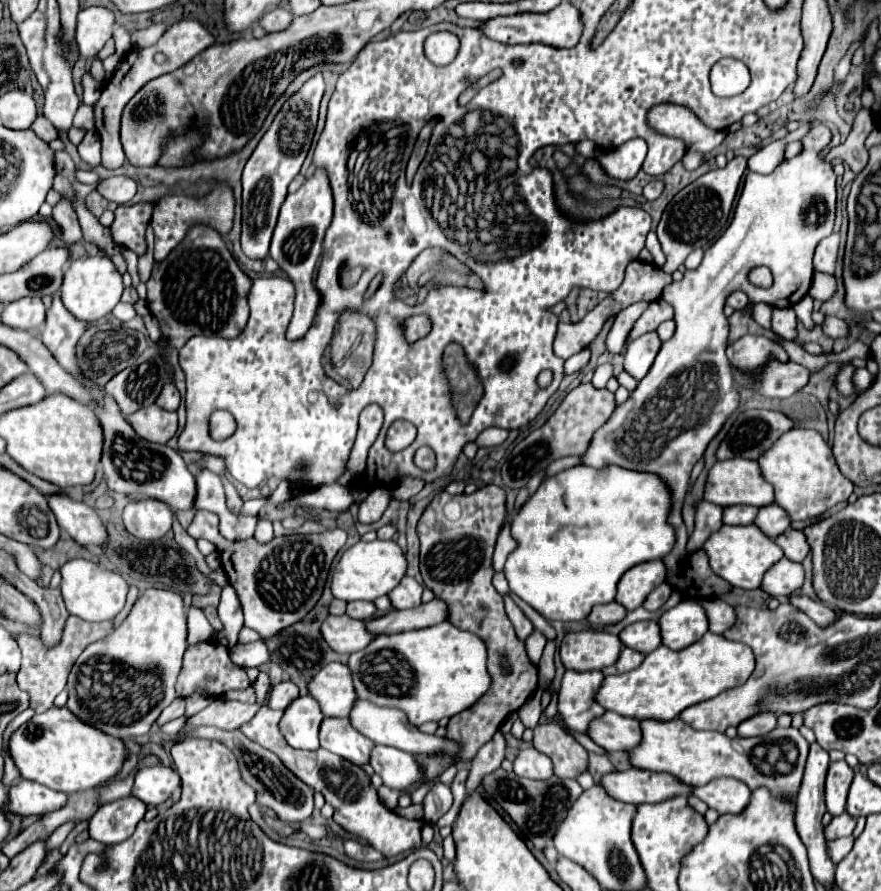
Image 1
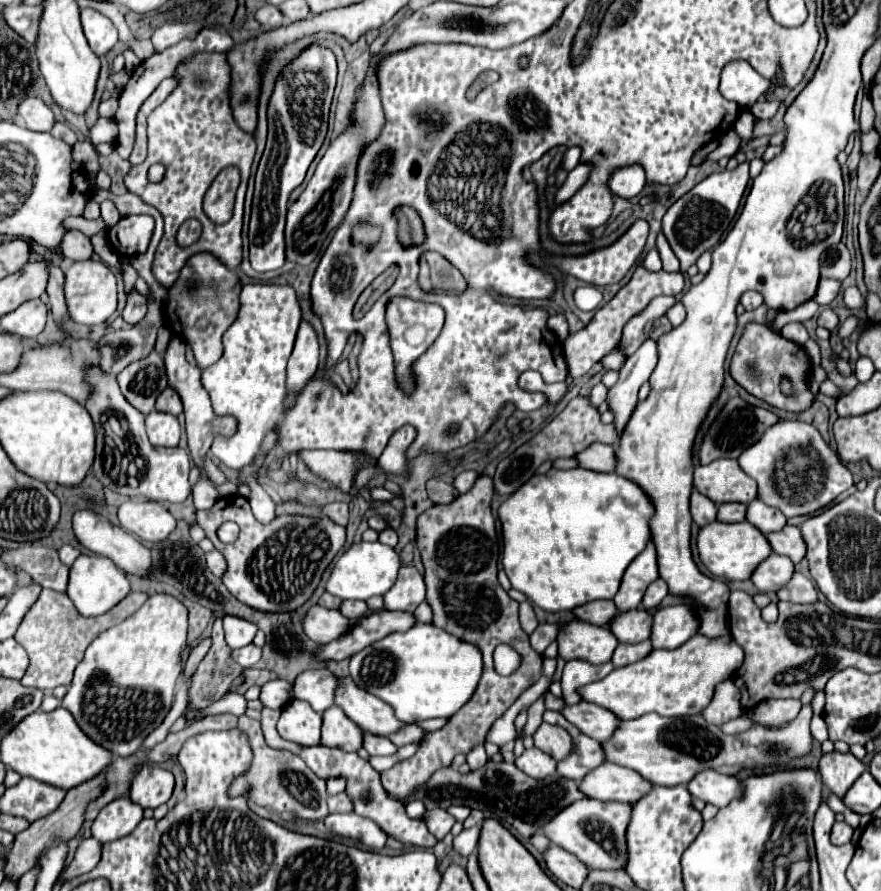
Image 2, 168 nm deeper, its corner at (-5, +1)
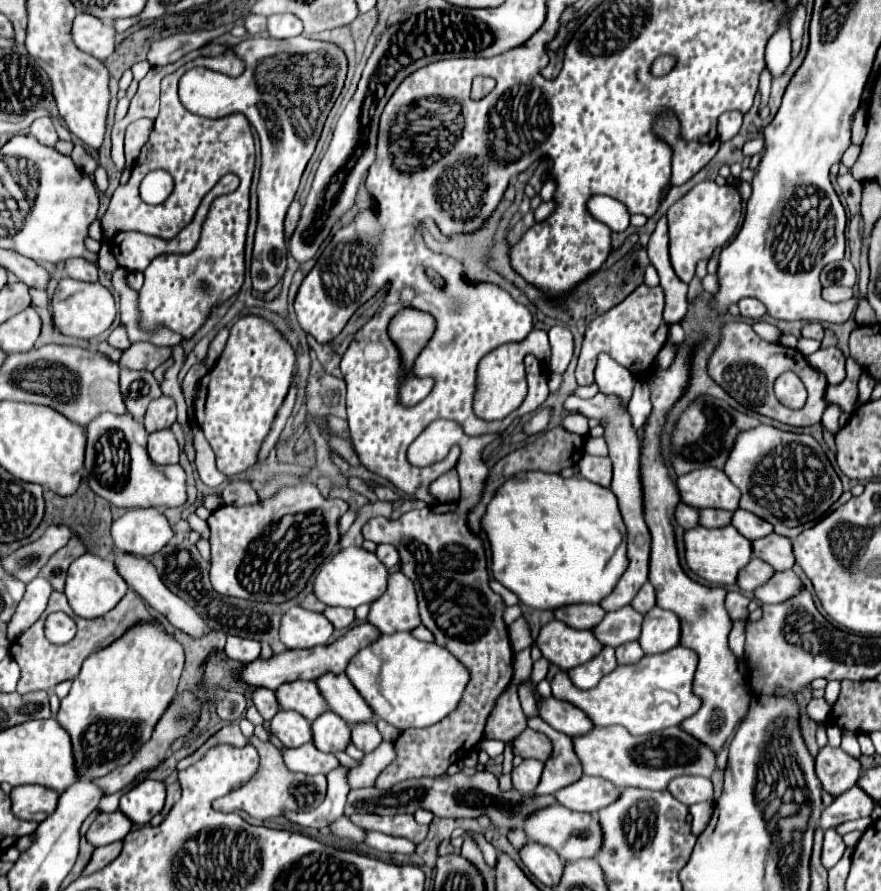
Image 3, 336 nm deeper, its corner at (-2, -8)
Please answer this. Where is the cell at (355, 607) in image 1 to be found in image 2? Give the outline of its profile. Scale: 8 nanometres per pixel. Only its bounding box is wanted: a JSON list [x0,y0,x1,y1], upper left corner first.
[340,601,368,619]

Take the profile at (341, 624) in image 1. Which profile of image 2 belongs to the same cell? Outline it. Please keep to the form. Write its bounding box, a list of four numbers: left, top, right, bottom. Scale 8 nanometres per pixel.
[302,605,348,645]

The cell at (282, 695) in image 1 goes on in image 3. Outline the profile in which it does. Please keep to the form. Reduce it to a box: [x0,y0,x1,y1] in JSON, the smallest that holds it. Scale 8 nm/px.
[253,688,279,720]

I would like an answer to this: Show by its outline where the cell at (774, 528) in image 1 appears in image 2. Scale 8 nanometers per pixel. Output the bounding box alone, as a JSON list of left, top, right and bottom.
[746,499,786,535]

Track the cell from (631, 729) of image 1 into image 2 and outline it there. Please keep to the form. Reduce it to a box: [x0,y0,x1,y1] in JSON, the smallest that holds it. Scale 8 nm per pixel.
[560,701,620,743]

